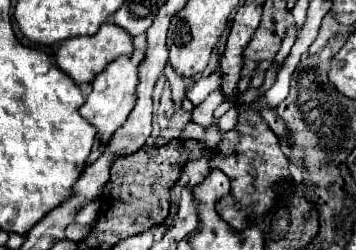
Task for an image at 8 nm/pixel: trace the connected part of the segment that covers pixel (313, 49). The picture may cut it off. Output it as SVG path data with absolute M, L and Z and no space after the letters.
M325 17L323 23L321 23L321 29L319 29L319 35L317 39L313 41L313 45L309 47L309 53L317 53L335 33L339 33L339 25L331 19L331 17Z

